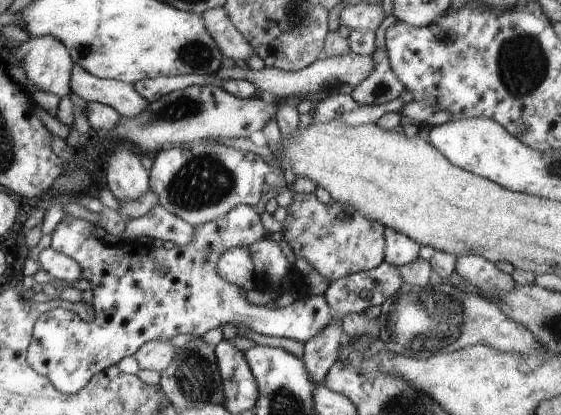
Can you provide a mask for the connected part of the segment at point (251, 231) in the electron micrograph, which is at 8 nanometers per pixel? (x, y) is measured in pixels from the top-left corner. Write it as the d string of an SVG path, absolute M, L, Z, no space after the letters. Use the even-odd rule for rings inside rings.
M236 205L233 209L230 209L224 216L221 216L219 219L214 219L213 221L203 222L202 224L193 226L194 227L194 236L192 240L185 244L184 246L174 245L172 249L166 250L165 248L155 248L150 243L141 242L134 244L131 241L123 241L119 244L107 244L103 245L100 239L97 239L92 236L92 231L95 225L86 221L74 218L73 216L68 215L65 221L61 221L58 226L55 228L54 232L51 234L51 248L63 255L73 258L82 269L81 278L85 281L89 281L92 287L92 306L96 311L96 316L90 321L86 322L81 319L76 312L71 312L63 308L55 308L49 310L47 313L42 313L39 316L39 319L35 322L32 338L28 347L28 364L42 376L48 377L51 380L51 383L60 391L66 394L77 393L96 373L107 369L109 366L115 366L123 357L134 355L134 353L147 341L149 340L161 340L168 341L176 335L181 335L181 333L189 333L195 338L202 338L207 331L211 329L217 329L217 327L223 327L223 325L234 325L239 328L246 328L255 334L261 336L267 336L269 338L289 338L294 339L295 341L301 341L305 343L310 337L313 337L316 333L319 333L325 326L330 326L332 324L332 319L334 314L331 311L329 305L325 301L323 295L319 296L310 296L301 299L295 300L293 303L283 307L277 307L276 309L271 309L269 306L257 306L253 303L249 303L245 298L245 291L243 288L240 288L234 283L225 281L223 277L219 275L216 269L217 259L220 258L225 251L231 248L238 247L249 247L252 243L259 241L260 239L267 238L269 232L265 229L265 225L261 222L260 215L257 214L256 208L254 206L246 205ZM158 265L165 265L167 267L167 272L162 273L157 271Z

